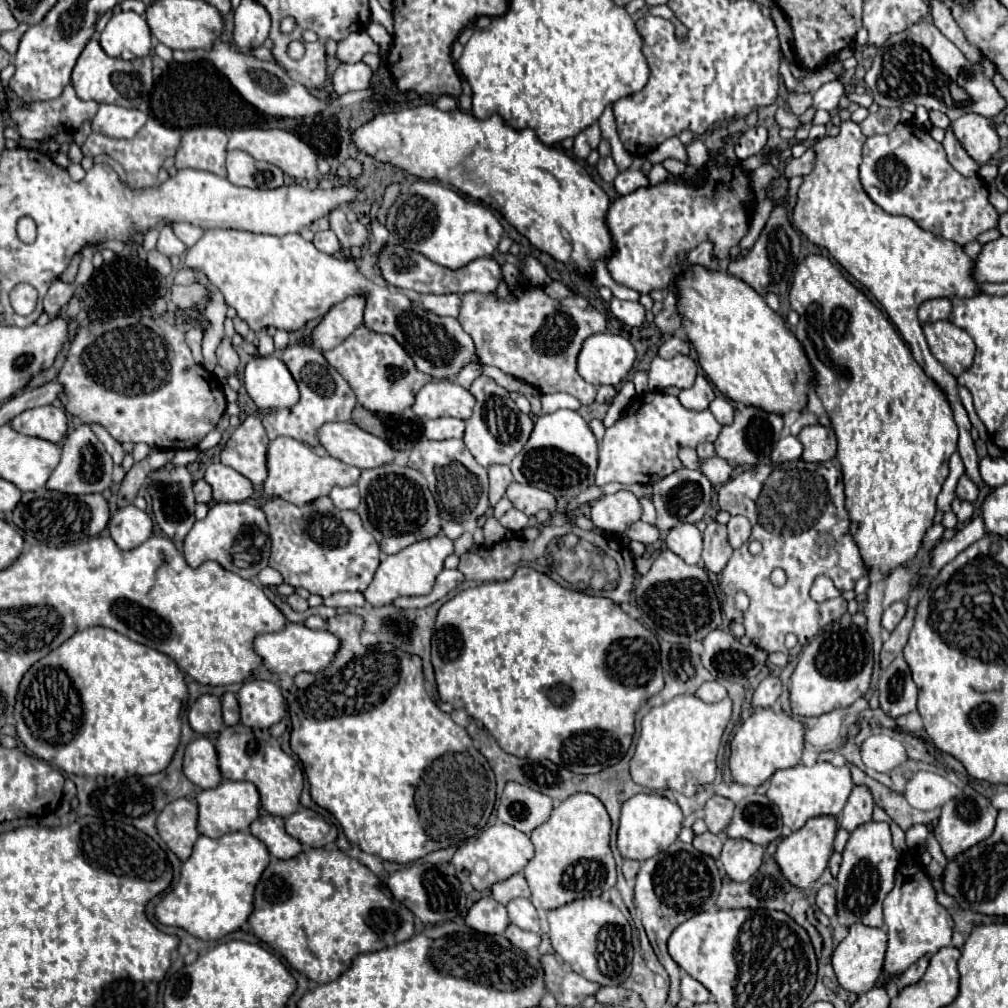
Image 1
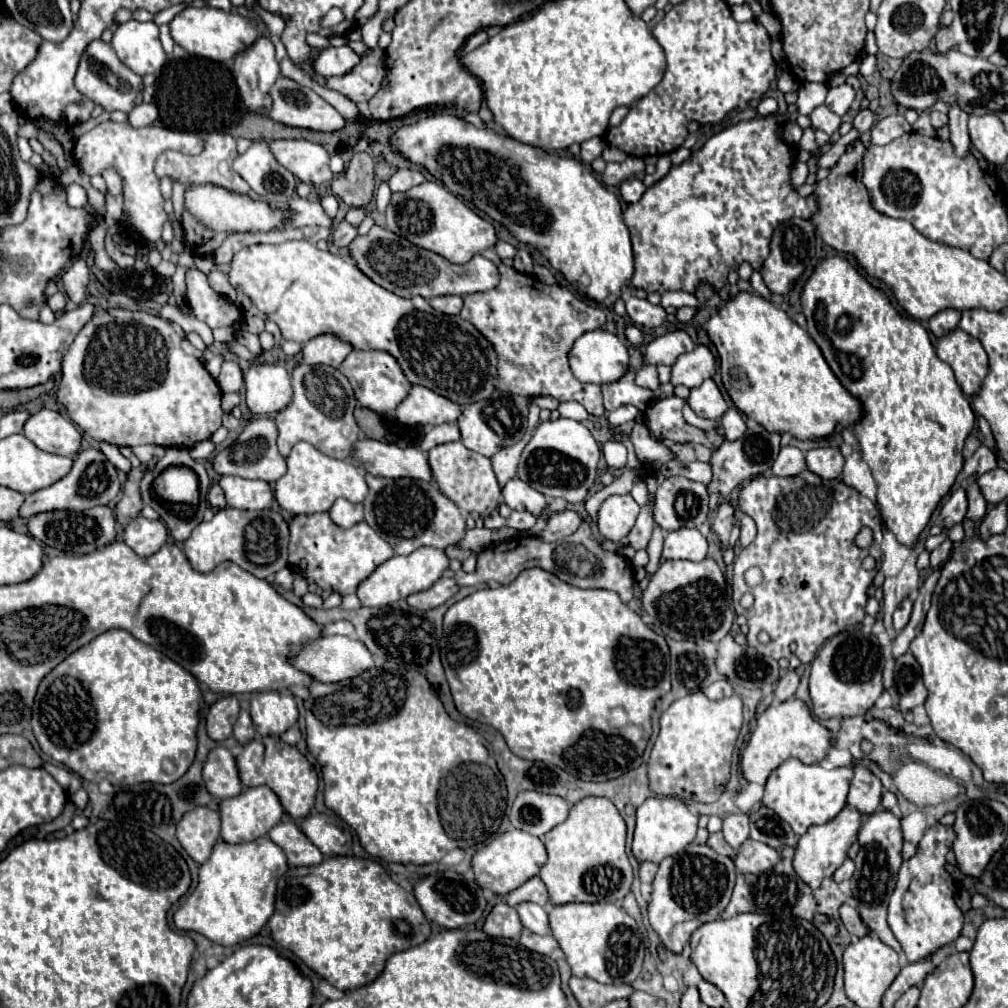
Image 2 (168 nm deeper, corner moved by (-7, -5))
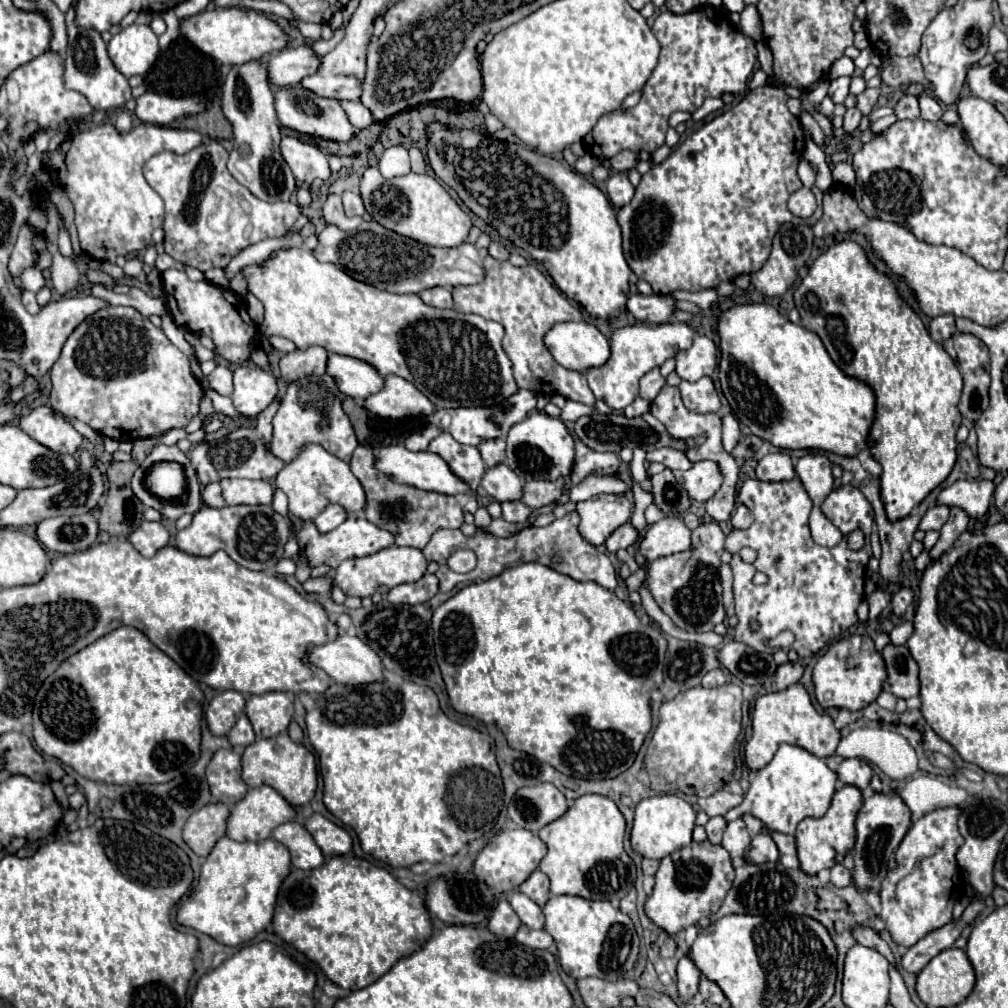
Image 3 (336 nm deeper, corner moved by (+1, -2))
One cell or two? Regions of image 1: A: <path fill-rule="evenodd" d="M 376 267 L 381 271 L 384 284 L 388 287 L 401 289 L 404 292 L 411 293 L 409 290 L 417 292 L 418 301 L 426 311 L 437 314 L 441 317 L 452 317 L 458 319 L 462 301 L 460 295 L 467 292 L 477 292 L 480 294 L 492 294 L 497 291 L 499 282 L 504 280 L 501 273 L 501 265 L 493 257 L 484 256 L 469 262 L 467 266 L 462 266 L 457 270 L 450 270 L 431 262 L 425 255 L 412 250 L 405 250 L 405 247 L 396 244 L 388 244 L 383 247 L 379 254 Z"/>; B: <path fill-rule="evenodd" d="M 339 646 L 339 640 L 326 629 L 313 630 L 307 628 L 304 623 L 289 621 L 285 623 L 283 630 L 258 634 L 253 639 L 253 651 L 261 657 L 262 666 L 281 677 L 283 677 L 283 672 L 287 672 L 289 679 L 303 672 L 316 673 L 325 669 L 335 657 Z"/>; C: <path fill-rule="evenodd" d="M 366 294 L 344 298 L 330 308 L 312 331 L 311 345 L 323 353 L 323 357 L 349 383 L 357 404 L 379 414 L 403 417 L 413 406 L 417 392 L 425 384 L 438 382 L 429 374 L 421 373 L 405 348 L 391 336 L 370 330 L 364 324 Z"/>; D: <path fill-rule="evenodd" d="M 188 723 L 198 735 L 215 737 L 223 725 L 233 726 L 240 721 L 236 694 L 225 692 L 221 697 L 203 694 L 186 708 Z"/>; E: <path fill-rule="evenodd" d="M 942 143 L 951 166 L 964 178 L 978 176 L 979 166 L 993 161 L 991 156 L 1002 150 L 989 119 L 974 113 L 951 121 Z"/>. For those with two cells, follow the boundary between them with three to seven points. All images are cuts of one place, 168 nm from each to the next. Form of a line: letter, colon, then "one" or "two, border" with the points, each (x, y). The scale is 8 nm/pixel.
A: two, border (459, 295), (452, 292), (444, 294), (422, 293), (417, 296)
B: one
C: two, border (363, 324), (361, 323), (339, 344), (322, 351)
D: two, border (220, 697), (221, 717), (224, 724)
E: two, border (950, 128), (962, 148), (979, 165)

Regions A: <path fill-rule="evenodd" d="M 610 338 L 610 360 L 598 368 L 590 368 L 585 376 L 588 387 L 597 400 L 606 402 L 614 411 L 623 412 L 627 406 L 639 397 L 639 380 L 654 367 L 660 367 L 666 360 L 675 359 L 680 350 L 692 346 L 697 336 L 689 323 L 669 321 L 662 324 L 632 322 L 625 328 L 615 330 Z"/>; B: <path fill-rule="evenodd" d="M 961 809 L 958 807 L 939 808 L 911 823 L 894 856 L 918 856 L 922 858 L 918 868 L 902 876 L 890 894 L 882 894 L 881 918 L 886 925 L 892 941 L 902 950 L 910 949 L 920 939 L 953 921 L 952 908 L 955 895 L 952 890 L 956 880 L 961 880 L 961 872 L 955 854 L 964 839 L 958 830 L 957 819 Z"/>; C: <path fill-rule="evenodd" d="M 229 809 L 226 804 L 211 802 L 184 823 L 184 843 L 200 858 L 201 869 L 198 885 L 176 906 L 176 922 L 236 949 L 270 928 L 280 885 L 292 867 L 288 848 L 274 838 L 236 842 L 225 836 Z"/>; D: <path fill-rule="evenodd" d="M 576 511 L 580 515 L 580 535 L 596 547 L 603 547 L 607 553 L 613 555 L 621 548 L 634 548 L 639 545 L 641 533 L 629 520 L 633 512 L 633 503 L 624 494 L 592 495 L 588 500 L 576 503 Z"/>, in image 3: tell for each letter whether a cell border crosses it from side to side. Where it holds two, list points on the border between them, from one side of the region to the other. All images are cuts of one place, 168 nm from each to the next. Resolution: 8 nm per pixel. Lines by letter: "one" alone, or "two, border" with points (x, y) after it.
A: one
B: one
C: two, border (224, 836), (213, 845), (211, 850), (201, 860)
D: two, border (628, 521), (622, 523), (605, 540), (603, 547)

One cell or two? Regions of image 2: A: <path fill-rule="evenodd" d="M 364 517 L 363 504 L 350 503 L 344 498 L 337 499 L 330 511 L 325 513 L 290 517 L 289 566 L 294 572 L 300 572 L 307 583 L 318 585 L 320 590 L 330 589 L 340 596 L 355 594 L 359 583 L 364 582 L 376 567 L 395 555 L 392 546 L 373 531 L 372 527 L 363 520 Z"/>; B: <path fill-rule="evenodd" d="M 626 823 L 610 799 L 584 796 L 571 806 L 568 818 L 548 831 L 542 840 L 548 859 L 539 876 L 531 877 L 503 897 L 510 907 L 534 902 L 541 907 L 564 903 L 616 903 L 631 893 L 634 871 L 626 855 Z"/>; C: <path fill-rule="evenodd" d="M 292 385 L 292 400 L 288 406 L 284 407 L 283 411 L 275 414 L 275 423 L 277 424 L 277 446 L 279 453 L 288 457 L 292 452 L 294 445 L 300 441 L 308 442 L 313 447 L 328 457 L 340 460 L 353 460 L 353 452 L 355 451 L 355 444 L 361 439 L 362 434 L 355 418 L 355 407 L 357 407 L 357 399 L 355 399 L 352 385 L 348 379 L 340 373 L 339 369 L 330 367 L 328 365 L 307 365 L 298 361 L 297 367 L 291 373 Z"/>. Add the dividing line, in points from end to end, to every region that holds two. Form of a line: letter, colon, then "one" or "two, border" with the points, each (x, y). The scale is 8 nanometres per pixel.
A: two, border (327, 512), (328, 516), (343, 528), (363, 520)
B: two, border (539, 876), (547, 888), (549, 904)
C: one

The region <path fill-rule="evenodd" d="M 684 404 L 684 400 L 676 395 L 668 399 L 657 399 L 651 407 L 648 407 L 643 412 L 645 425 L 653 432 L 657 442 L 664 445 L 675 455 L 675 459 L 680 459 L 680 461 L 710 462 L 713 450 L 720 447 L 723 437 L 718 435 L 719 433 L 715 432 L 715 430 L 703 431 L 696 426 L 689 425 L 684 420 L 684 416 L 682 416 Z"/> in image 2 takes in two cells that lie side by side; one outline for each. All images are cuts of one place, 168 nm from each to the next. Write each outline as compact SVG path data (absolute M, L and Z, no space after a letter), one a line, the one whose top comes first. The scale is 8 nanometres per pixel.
M676 395L666 399L657 399L643 412L645 425L656 438L667 438L676 443L698 443L715 450L720 447L723 437L715 430L706 430L689 425L682 416L684 400Z
M656 438L657 442L661 443L675 455L675 459L680 461L702 461L710 462L713 450L698 443L676 443L667 438Z

